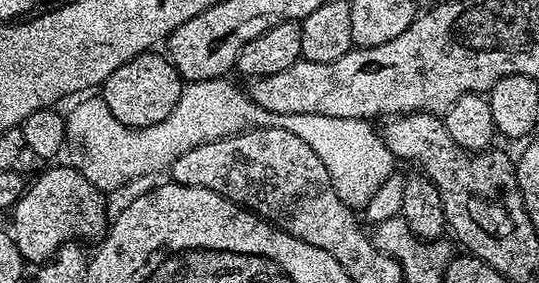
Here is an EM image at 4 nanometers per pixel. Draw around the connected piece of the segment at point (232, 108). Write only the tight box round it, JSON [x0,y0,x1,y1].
[66,76,396,211]

